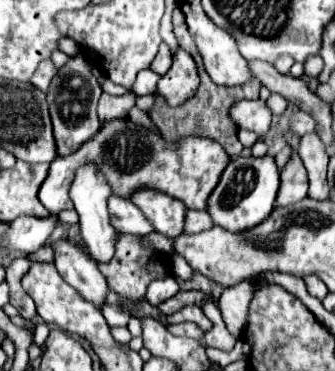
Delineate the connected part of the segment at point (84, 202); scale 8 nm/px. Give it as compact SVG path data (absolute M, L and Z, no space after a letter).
M80 168L76 172L76 178L72 182L72 188L70 188L70 198L74 202L74 208L80 216L80 238L82 238L82 244L84 248L88 250L90 258L102 266L102 264L108 264L114 256L114 244L116 244L116 238L120 236L120 232L110 224L110 214L108 214L108 198L110 198L110 186L106 184L106 180L102 180L102 174L96 170L96 168Z

